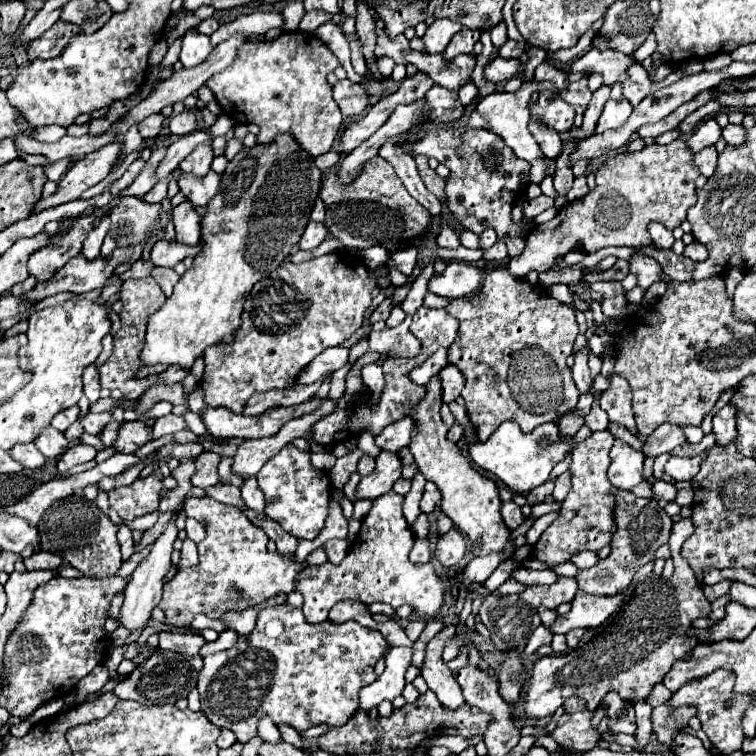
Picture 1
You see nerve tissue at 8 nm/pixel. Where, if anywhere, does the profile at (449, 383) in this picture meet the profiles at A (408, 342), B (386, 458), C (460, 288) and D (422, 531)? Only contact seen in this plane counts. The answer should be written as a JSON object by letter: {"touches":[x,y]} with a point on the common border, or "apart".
{"A":"apart","B":"apart","C":"apart","D":"apart"}

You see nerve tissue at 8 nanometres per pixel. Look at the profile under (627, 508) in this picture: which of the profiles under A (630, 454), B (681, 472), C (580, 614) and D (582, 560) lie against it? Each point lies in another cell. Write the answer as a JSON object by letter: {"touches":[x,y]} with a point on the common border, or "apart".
{"A":{"touches":[620,487]},"B":"apart","C":{"touches":[598,595]},"D":{"touches":[591,566]}}

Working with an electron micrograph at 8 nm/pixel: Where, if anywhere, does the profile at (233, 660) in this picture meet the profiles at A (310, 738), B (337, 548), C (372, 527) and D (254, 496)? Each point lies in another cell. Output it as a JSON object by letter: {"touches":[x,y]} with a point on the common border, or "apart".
{"A":{"touches":[316,725]},"B":"apart","C":{"touches":[308,621]},"D":"apart"}

